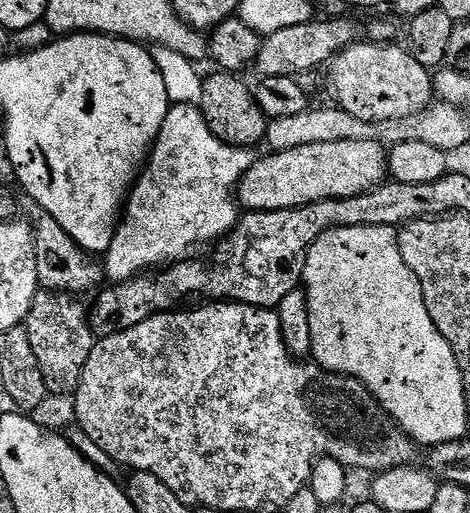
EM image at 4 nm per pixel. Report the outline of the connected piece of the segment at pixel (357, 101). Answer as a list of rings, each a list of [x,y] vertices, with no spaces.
[[[359,40],[330,61],[330,90],[338,109],[352,112],[356,120],[365,122],[404,120],[429,109],[436,94],[431,71],[419,64],[405,45],[400,45]]]

